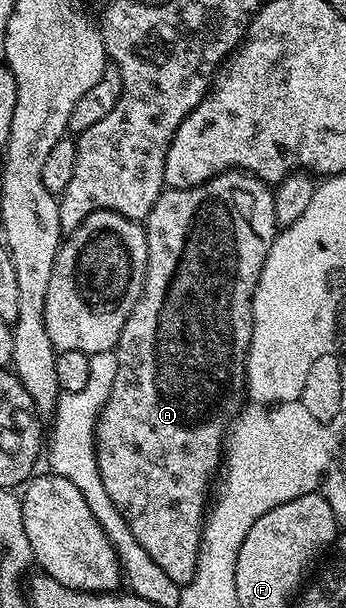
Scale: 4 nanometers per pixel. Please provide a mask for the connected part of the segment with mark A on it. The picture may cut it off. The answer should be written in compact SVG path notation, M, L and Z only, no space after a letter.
M241 171L221 173L191 189L167 187L163 189L160 199L156 199L152 211L146 216L144 228L148 239L146 282L142 288L142 297L128 315L128 323L124 323L124 331L116 346L119 370L116 372L116 381L112 385L111 394L108 395L97 420L98 467L105 490L108 491L112 503L119 509L120 515L127 521L136 541L156 561L156 565L172 579L172 583L183 586L194 578L198 563L198 548L202 542L202 527L208 512L208 498L212 493L212 482L219 476L220 466L224 461L224 446L232 422L242 412L246 399L246 356L252 339L254 288L258 286L260 271L268 259L268 251L280 232L274 210L274 189L260 178L253 177L251 173Z

